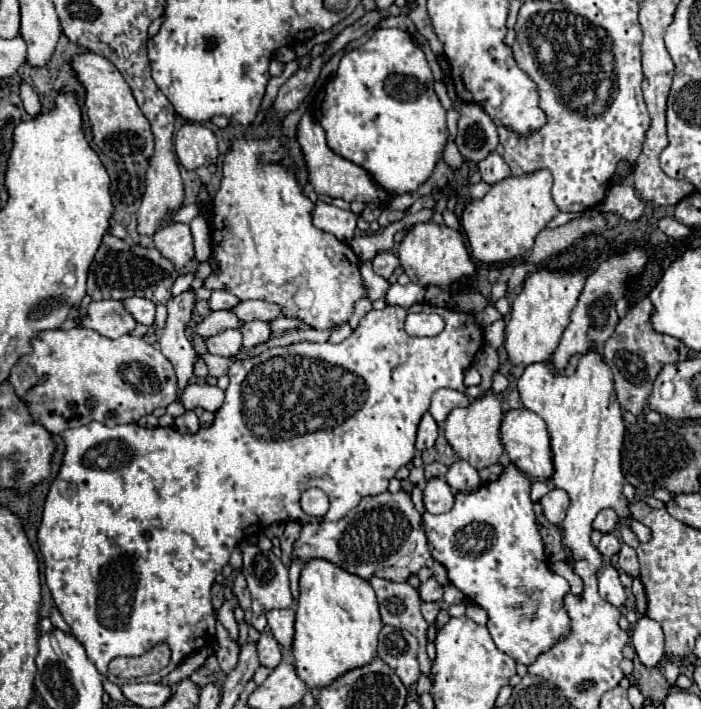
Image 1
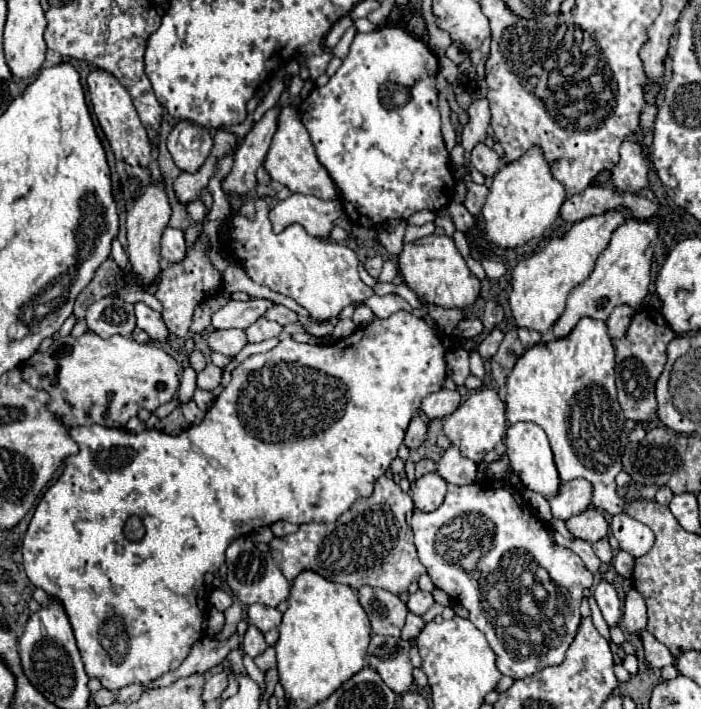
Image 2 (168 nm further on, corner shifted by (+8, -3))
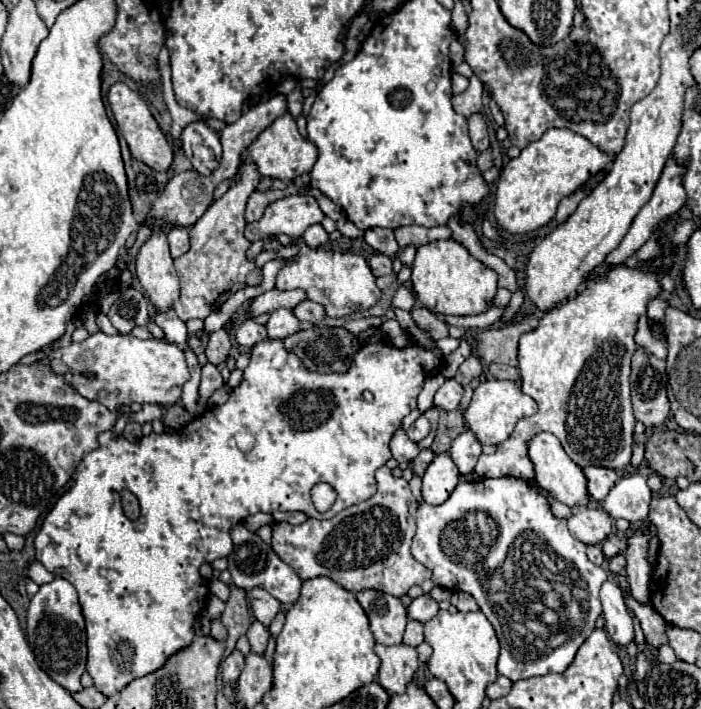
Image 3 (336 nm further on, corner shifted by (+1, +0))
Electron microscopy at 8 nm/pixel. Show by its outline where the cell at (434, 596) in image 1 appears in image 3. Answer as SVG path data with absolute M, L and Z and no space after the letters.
M422 594L418 598L414 598L408 606L408 618L410 620L418 620L418 622L428 622L432 616L436 616L438 612L438 602L432 600L428 594Z

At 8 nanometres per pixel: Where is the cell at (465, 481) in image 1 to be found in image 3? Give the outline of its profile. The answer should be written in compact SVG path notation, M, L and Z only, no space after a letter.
M464 430L460 436L456 436L452 440L450 456L452 456L452 460L458 466L462 476L466 476L466 474L470 474L474 470L476 460L478 460L480 454L482 454L482 444L472 434L472 430Z

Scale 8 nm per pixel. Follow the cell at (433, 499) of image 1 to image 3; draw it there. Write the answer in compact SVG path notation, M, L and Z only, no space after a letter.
M448 452L436 454L436 458L430 462L430 466L422 476L424 502L428 504L444 502L444 498L452 494L458 482L460 482L460 472L456 470L456 464L452 462L450 454Z

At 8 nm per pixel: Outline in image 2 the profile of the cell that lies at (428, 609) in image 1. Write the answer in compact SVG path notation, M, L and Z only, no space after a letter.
M409 613L407 615L407 623L405 623L405 627L403 627L403 633L401 633L401 637L403 639L415 639L419 633L421 633L421 629L425 627L425 623L423 623L423 619L419 617L419 615L415 615L415 613Z

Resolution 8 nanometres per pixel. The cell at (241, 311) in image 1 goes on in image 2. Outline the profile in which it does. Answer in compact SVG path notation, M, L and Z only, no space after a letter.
M273 305L273 307L265 313L265 317L271 319L271 321L277 321L279 325L287 325L287 323L297 321L297 313L293 313L291 309L287 309L287 307L283 307L283 305Z

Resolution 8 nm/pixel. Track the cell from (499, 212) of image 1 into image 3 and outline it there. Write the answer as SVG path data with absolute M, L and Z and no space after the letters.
M564 128L546 130L540 140L528 144L518 158L512 158L502 168L496 186L496 206L494 206L494 216L498 224L512 234L538 230L540 226L548 224L554 218L556 206L564 196L576 192L588 178L608 168L612 160L614 160L612 154L602 152L592 142L588 142L588 138L572 130Z

